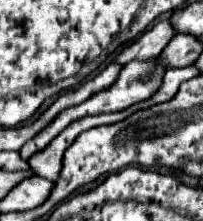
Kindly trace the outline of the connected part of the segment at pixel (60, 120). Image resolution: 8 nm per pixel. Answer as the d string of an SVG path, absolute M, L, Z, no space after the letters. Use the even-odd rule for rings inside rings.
M132 60L128 62L124 68L122 68L122 76L118 76L118 80L114 82L114 88L110 88L110 92L98 92L98 96L82 102L80 106L74 106L74 108L66 108L64 112L58 114L58 118L54 120L54 124L50 124L50 128L42 130L36 140L30 140L30 144L26 144L26 148L20 150L20 156L24 160L30 160L36 152L44 150L68 124L72 124L74 120L78 118L84 118L84 116L92 116L92 114L104 114L104 112L120 112L132 104L138 104L138 102L144 102L148 100L150 96L154 96L158 92L158 88L162 86L162 78L166 74L166 66L158 60Z

